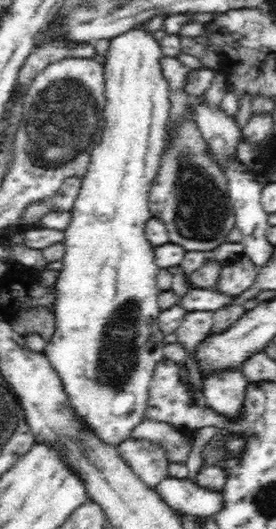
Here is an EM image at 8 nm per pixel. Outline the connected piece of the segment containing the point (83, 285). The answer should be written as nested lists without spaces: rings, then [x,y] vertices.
[[[139,24],[137,29],[131,30],[129,33],[123,34],[118,38],[112,39],[109,50],[106,52],[105,62],[103,65],[103,73],[105,73],[105,106],[103,106],[103,117],[105,117],[105,130],[101,134],[101,143],[93,147],[93,152],[90,154],[89,166],[87,166],[87,175],[82,179],[82,184],[73,204],[70,222],[64,230],[64,241],[61,243],[64,247],[62,258],[63,267],[56,280],[55,300],[54,300],[54,315],[55,315],[55,330],[53,336],[47,341],[43,353],[49,359],[51,366],[61,378],[64,392],[67,394],[68,403],[71,409],[87,423],[89,429],[93,429],[98,438],[102,442],[110,446],[117,446],[121,442],[131,438],[131,431],[145,419],[147,412],[147,404],[149,404],[149,388],[155,365],[159,361],[163,361],[163,343],[164,334],[158,327],[158,316],[161,312],[158,305],[158,296],[162,290],[156,283],[157,271],[160,269],[154,261],[153,246],[146,237],[146,224],[152,217],[149,210],[149,193],[153,180],[157,177],[160,167],[161,157],[164,153],[167,141],[167,130],[169,123],[169,112],[171,108],[170,92],[167,79],[164,77],[162,65],[160,64],[163,53],[161,52],[161,44],[157,42],[153,33],[145,31],[144,24]]]

